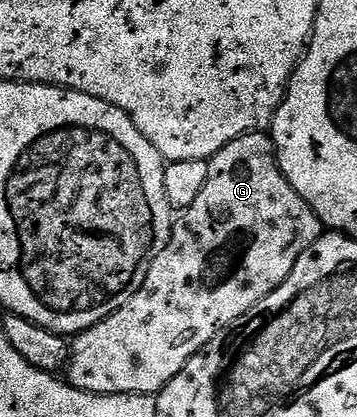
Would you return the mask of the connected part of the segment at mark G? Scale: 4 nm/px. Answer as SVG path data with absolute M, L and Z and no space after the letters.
M265 131L249 132L232 142L228 142L228 146L224 146L216 155L211 156L209 162L208 182L204 182L204 190L200 190L196 202L192 202L192 206L188 206L179 215L182 217L179 220L177 217L173 221L170 241L166 243L166 248L160 254L160 258L156 258L156 262L152 262L152 270L148 270L148 278L144 278L144 286L140 286L140 290L136 294L132 294L132 298L128 298L128 302L124 302L124 306L120 306L120 310L116 310L96 326L92 326L73 337L70 344L70 359L64 369L68 383L73 388L101 396L119 396L120 394L148 396L161 392L165 384L172 378L176 378L176 374L180 374L182 367L221 328L227 328L232 322L236 322L236 318L248 314L248 310L252 310L252 306L256 306L256 302L260 302L268 294L272 294L272 290L279 288L288 278L288 274L292 274L292 266L296 266L300 254L304 254L304 250L308 250L308 246L312 246L312 242L316 242L322 237L324 231L322 221L308 206L308 202L304 202L304 198L300 198L300 194L296 194L296 190L292 190L292 186L284 178L284 174L278 165L278 157L274 154L274 142Z

